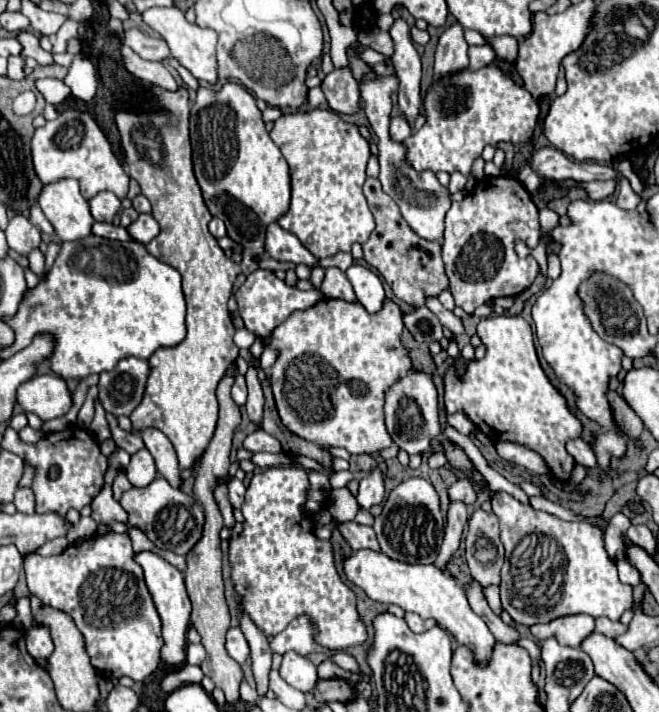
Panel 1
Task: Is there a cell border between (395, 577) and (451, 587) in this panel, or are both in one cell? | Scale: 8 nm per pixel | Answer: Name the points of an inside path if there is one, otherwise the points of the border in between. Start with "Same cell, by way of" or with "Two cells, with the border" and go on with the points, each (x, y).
Same cell, by way of (414, 580)

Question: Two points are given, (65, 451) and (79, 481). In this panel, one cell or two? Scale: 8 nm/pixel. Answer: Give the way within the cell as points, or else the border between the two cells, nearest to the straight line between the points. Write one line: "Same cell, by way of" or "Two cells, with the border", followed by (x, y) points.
Same cell, by way of (70, 460), (67, 469), (69, 483)

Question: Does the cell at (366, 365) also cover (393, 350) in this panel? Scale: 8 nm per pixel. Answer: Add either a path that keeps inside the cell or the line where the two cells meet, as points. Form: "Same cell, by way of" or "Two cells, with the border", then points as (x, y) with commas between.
Same cell, by way of (386, 369)

